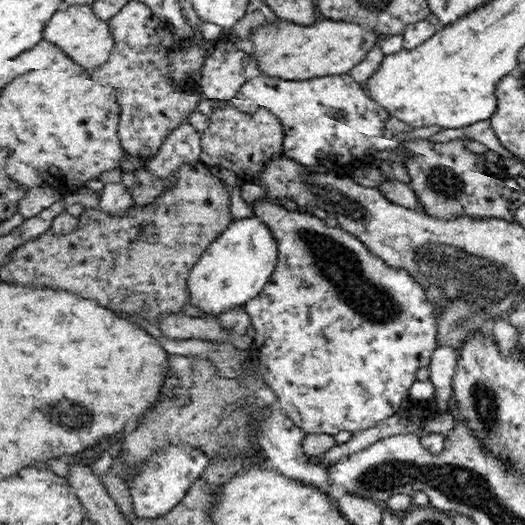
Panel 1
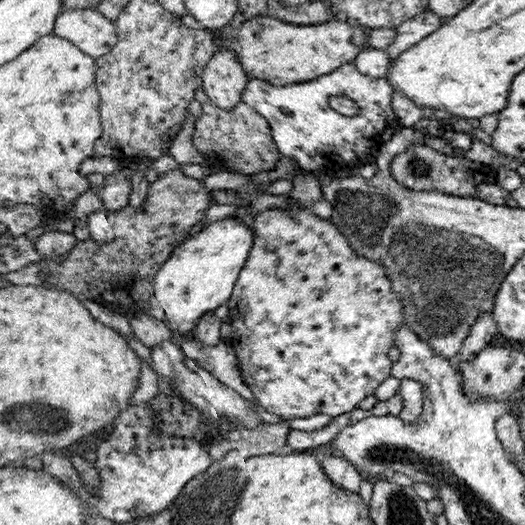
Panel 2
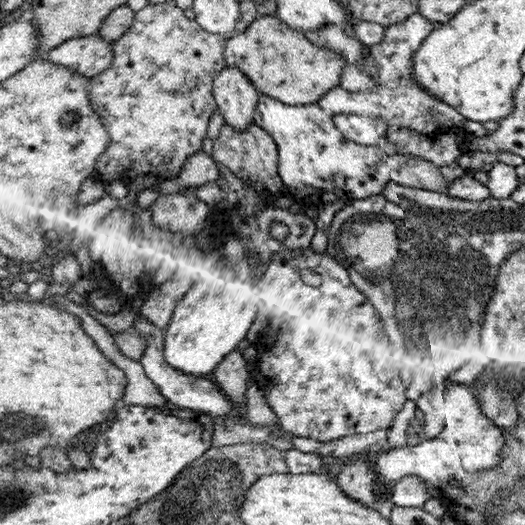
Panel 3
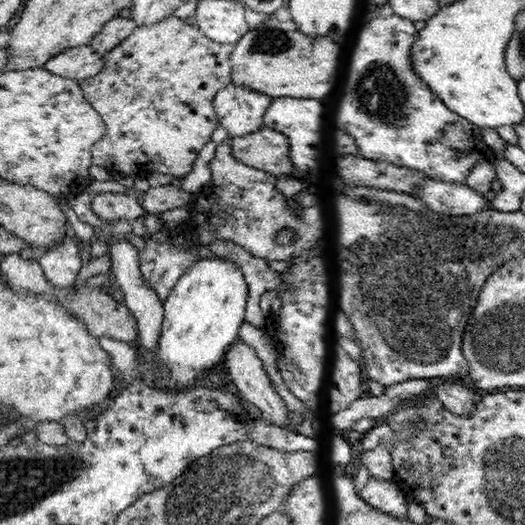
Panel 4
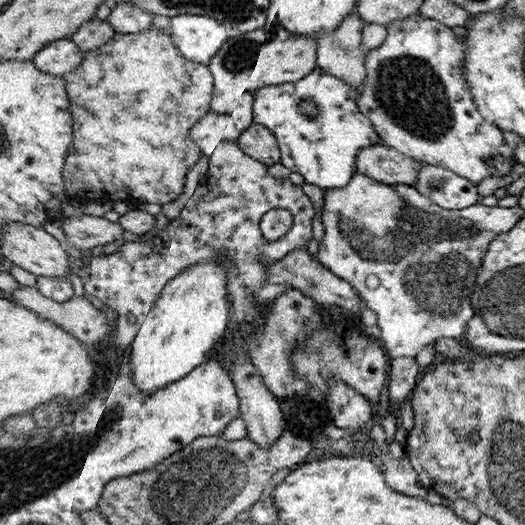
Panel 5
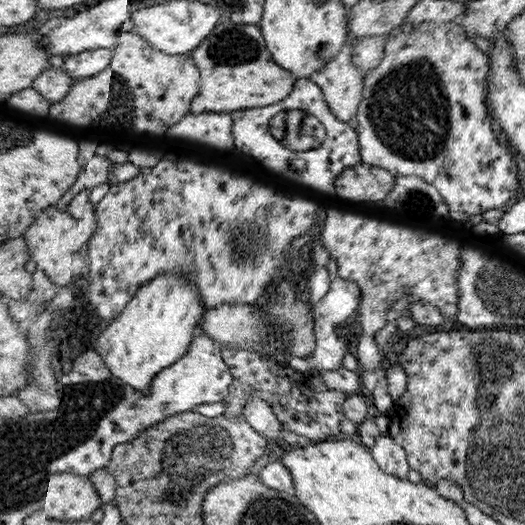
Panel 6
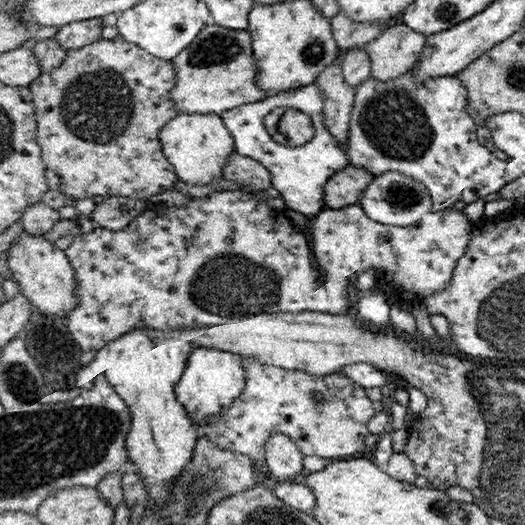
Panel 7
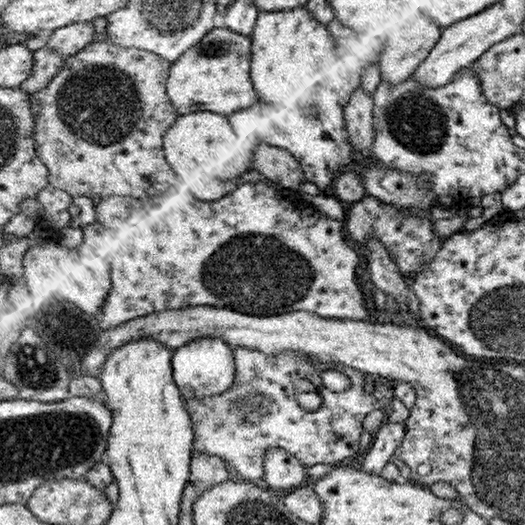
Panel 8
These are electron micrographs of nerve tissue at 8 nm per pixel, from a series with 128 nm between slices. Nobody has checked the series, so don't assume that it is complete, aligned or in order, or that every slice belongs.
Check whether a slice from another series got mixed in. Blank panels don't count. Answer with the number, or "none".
none

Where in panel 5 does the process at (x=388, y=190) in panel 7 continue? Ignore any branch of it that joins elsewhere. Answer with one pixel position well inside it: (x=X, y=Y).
(x=450, y=191)

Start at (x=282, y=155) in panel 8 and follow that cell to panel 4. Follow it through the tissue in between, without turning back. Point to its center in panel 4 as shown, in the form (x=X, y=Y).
(x=267, y=150)

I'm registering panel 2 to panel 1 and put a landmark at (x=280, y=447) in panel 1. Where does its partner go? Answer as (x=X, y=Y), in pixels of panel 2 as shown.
(x=260, y=434)

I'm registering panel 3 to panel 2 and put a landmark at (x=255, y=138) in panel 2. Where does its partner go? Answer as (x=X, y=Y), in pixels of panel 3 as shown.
(x=265, y=155)

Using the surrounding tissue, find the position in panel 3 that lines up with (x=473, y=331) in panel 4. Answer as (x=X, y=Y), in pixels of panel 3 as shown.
(x=486, y=313)

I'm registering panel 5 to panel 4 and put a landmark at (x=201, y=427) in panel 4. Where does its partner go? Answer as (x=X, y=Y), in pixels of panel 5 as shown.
(x=190, y=416)

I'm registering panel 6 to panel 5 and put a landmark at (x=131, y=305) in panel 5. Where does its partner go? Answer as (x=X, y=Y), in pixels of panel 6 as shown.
(x=132, y=260)

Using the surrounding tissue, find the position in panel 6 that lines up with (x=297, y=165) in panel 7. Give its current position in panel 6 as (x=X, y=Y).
(x=303, y=167)

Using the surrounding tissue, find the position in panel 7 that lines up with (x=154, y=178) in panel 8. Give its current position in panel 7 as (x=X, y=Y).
(x=146, y=179)

